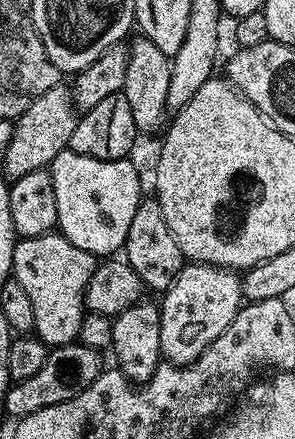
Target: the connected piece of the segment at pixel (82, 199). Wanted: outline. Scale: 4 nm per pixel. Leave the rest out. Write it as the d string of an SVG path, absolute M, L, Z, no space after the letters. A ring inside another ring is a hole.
M66 148L52 160L50 172L54 179L54 199L58 203L58 231L74 247L82 247L82 251L92 254L97 259L116 255L123 250L124 240L130 231L130 223L134 220L134 211L138 211L142 194L140 194L140 173L132 159L123 161L103 161L90 155L78 155Z

